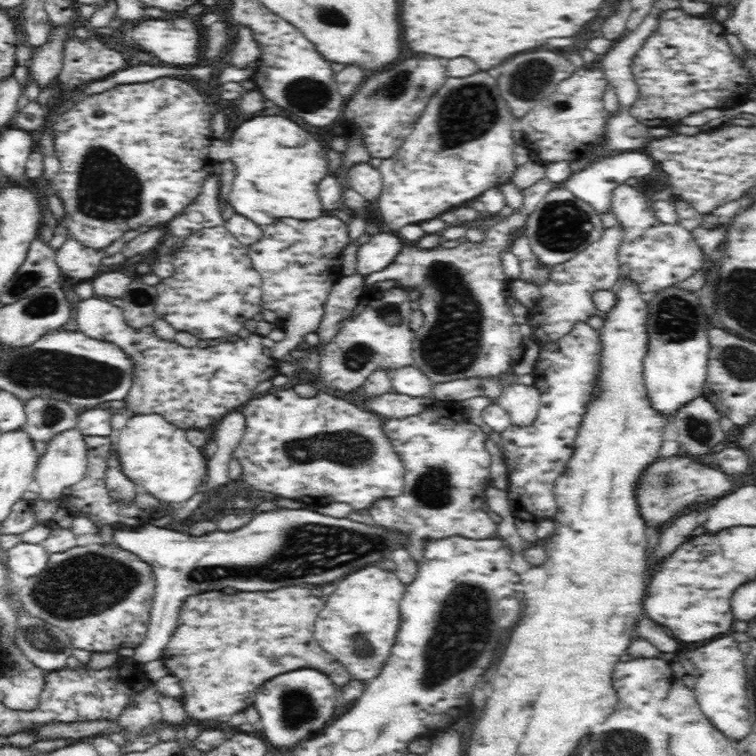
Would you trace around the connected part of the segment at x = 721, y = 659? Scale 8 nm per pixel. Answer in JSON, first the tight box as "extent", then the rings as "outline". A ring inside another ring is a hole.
{"extent":[690,636,750,741],"outline":[[[730,636],[714,638],[708,644],[690,650],[690,662],[698,670],[694,680],[693,694],[701,714],[712,723],[712,726],[724,734],[730,741],[744,740],[750,732],[750,720],[746,710],[746,670],[744,654],[738,650],[736,640]]]}

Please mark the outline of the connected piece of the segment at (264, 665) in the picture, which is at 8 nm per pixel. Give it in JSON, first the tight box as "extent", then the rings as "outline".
{"extent":[161,586,351,722],"outline":[[[288,586],[268,592],[235,592],[228,596],[220,591],[201,592],[188,596],[178,612],[178,626],[164,649],[161,658],[168,673],[178,678],[186,698],[183,704],[187,720],[210,722],[214,718],[232,716],[250,706],[256,688],[270,677],[300,668],[314,669],[337,686],[351,681],[346,669],[334,661],[316,641],[312,640],[312,626],[318,612],[324,608],[328,595],[313,596],[311,586]]]}

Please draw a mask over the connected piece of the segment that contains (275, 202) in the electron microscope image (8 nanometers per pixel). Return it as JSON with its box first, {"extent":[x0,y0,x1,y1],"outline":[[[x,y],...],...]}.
{"extent":[210,116,327,226],"outline":[[[256,116],[242,122],[228,142],[214,140],[210,158],[218,164],[230,162],[236,168],[232,190],[226,202],[234,212],[258,226],[273,223],[280,217],[311,219],[327,212],[318,202],[318,182],[326,176],[326,158],[322,144],[284,116]]]}

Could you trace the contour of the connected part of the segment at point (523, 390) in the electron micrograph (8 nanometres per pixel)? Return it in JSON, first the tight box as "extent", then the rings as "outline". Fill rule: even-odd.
{"extent":[496,383,540,426],"outline":[[[520,383],[504,388],[496,402],[510,417],[511,426],[532,426],[540,408],[540,393],[533,385]]]}

